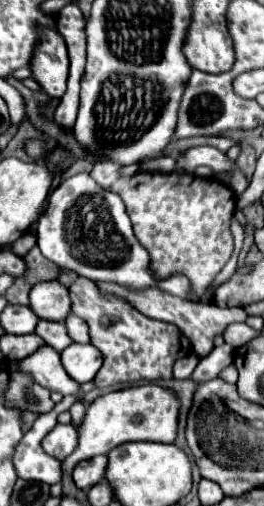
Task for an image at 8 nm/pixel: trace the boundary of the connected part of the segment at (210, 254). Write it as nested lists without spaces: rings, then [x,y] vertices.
[[[103,161],[93,167],[91,177],[103,189],[113,189],[113,193],[117,193],[123,199],[127,207],[127,215],[131,217],[131,223],[133,223],[133,231],[141,241],[141,245],[145,245],[145,249],[149,251],[153,261],[151,267],[157,273],[157,277],[185,273],[193,283],[193,293],[197,295],[205,293],[205,289],[213,283],[215,275],[225,267],[225,263],[233,255],[233,235],[229,229],[231,213],[235,211],[235,203],[237,203],[237,195],[233,193],[233,189],[229,189],[225,183],[217,179],[201,179],[197,175],[175,177],[173,173],[141,171],[141,173],[135,173],[133,177],[123,179],[117,175],[117,171],[119,171],[117,163]]]

